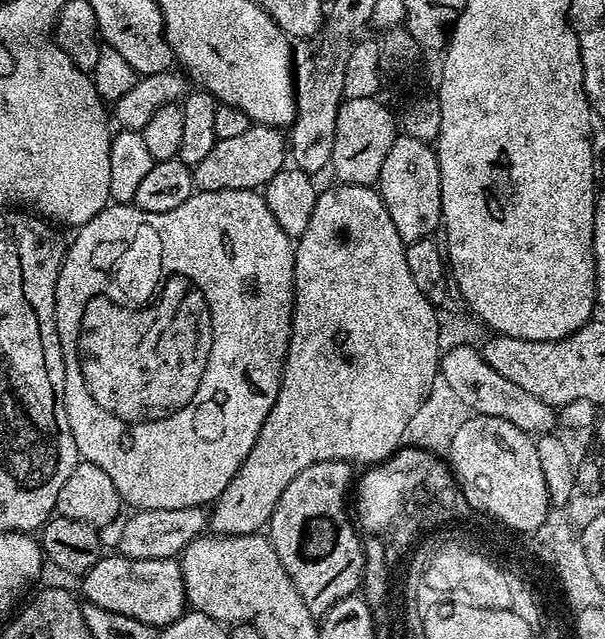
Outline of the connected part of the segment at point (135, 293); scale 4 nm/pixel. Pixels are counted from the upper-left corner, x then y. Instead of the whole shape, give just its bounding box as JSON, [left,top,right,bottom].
[56,190,296,510]

